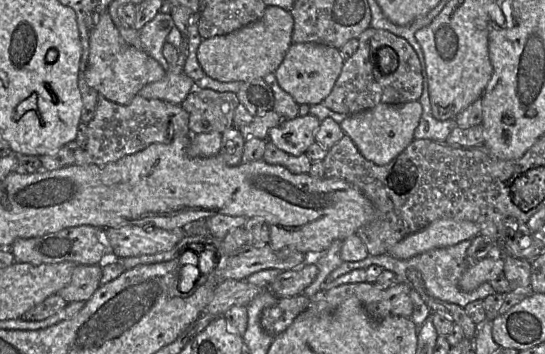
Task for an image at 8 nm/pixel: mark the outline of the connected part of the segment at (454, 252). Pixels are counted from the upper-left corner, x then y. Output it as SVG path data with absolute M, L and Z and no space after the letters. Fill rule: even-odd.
M471 240L461 241L453 246L435 248L426 252L417 254L408 259L397 259L389 254L383 254L378 256L368 255L365 259L356 262L343 262L336 270L334 270L329 276L328 281L333 281L346 273L349 273L356 269L366 269L370 265L379 265L385 270L394 272L401 282L406 282L406 273L408 269L418 270L424 281L427 293L439 300L465 307L469 303L476 300L483 300L487 296L496 293L489 282L485 282L471 292L465 292L458 286L460 277L465 270L474 261L469 261L467 258L467 249L471 245Z

